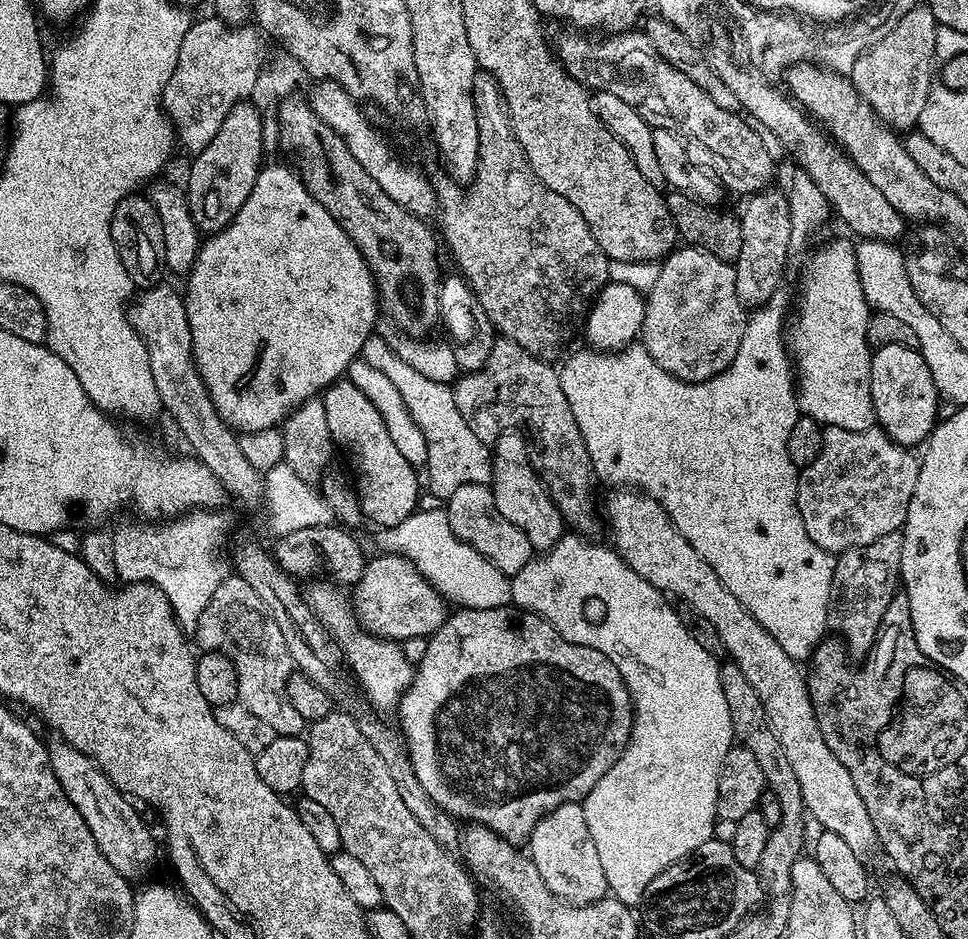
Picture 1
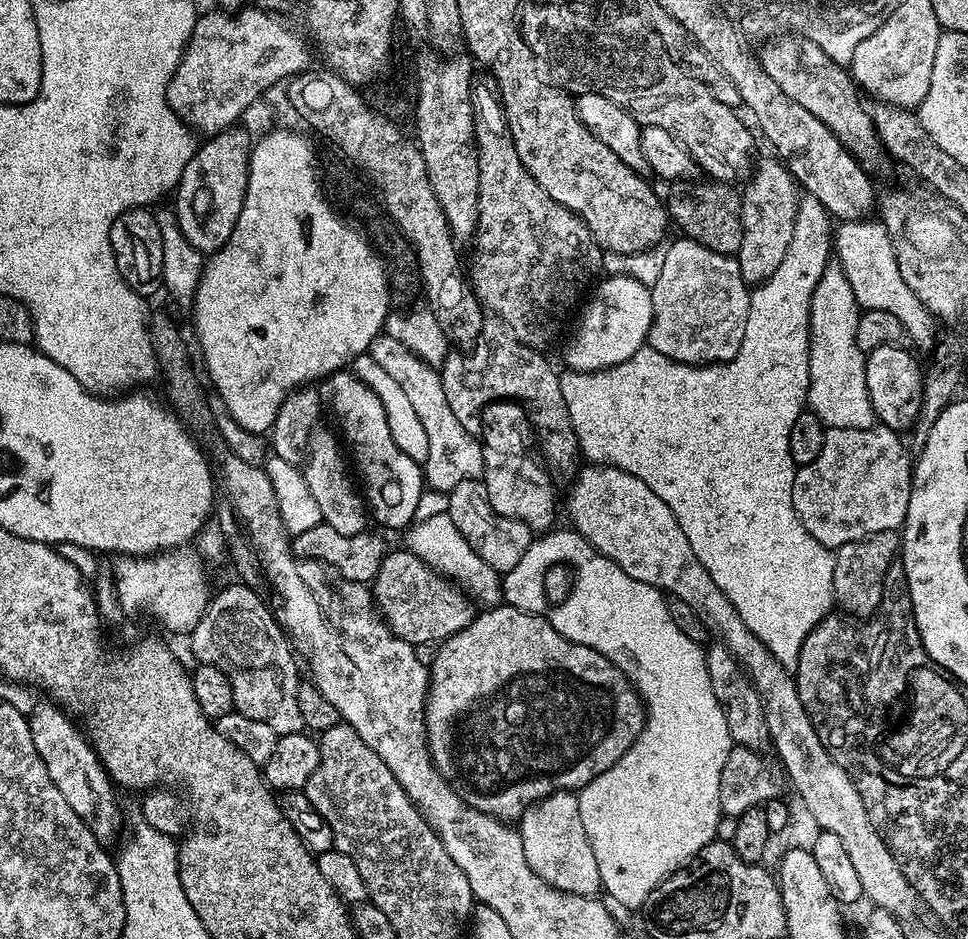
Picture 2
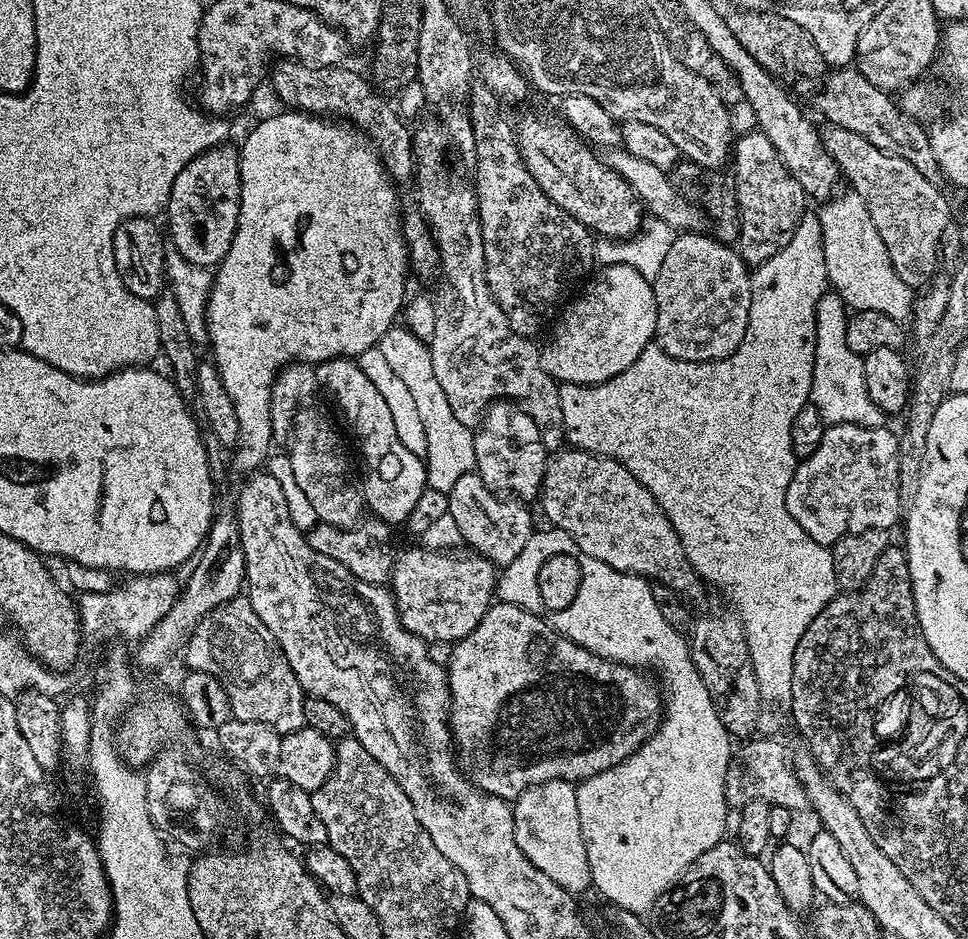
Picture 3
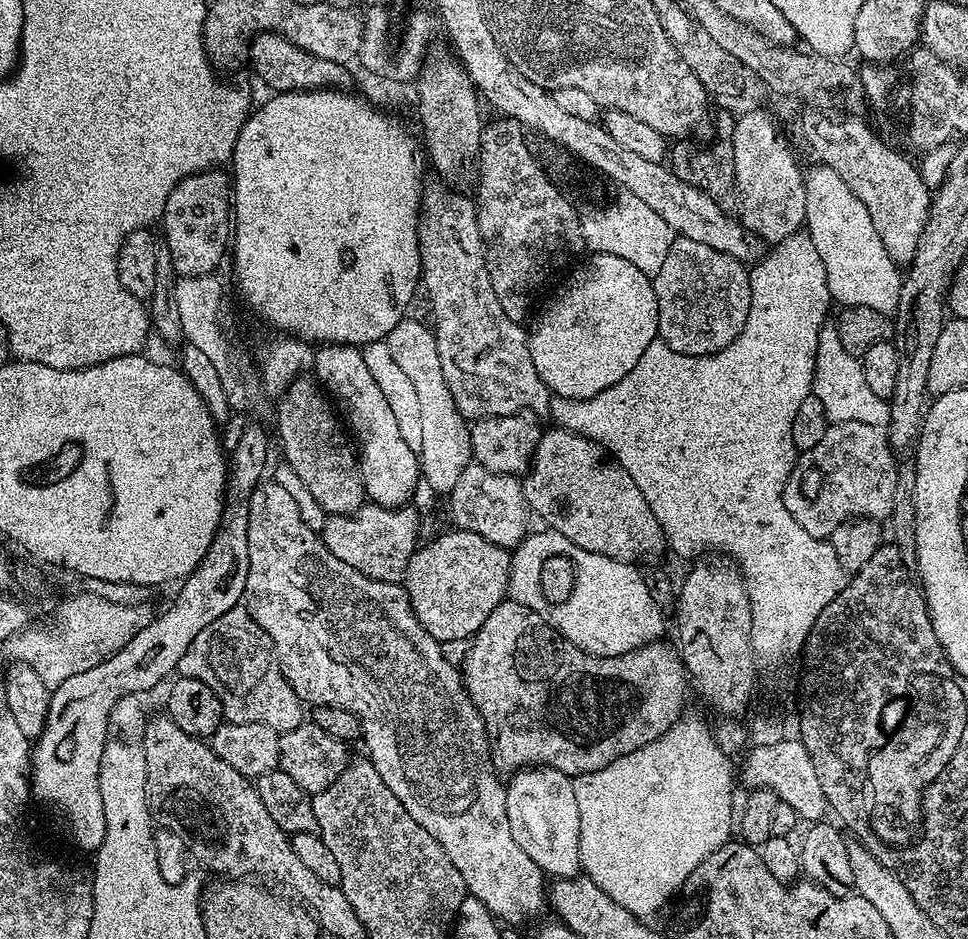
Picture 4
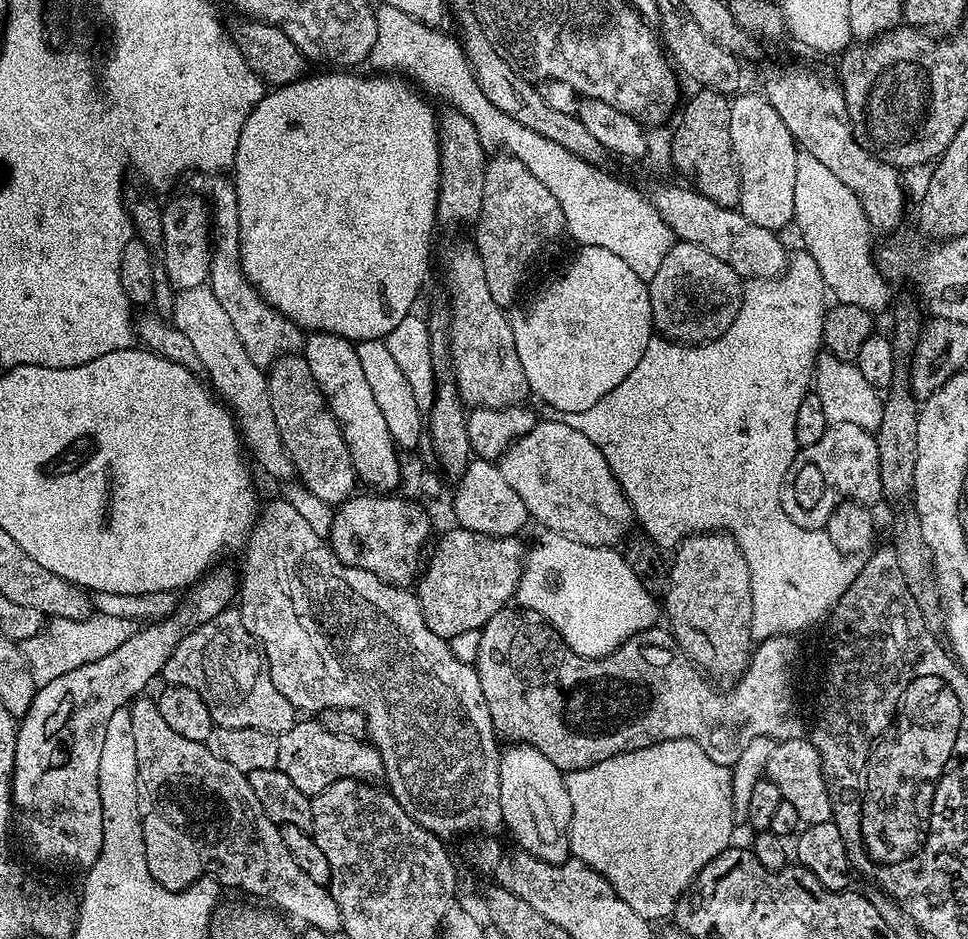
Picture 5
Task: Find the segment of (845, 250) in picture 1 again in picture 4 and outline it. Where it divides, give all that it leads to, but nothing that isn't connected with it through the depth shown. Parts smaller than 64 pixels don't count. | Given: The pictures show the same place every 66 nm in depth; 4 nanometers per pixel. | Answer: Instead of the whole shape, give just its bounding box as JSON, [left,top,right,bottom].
[812,326,890,429]

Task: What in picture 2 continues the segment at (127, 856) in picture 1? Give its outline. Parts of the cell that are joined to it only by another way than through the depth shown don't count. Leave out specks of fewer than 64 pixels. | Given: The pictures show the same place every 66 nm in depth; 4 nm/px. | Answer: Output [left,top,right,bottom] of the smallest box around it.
[27,703,124,845]

